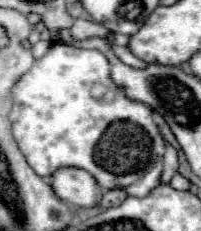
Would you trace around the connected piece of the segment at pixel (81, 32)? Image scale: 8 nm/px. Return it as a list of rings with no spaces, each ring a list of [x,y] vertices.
[[[75,20],[71,26],[71,36],[75,40],[89,40],[91,34],[97,36],[97,24],[91,24],[91,20]]]

